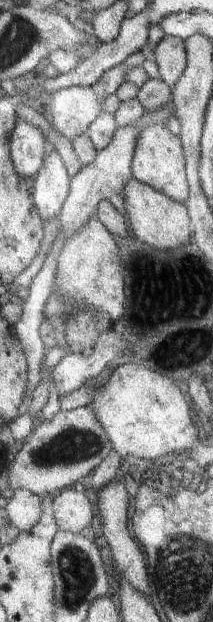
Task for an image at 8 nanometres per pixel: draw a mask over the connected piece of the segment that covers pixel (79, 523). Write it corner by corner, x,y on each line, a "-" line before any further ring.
73,487
57,492
53,509
58,526
63,532
78,533
93,522
93,506
89,498

